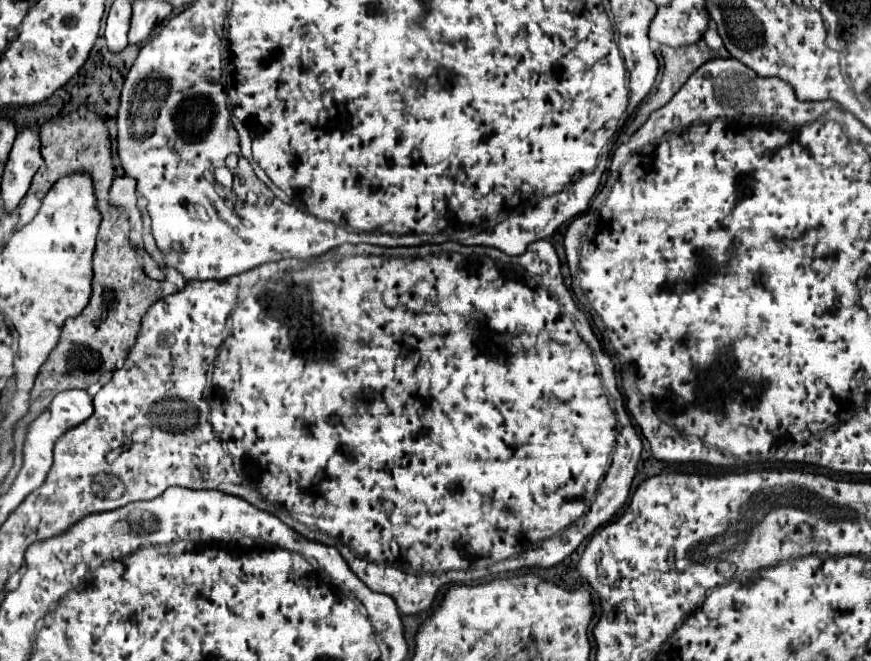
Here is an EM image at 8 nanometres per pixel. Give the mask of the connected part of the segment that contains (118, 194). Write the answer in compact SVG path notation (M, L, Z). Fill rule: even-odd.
M119 176L113 180L109 188L109 202L115 208L127 210L129 214L129 228L131 228L131 240L143 248L143 240L137 232L141 232L141 214L137 208L137 192L135 192L135 180L129 176Z

